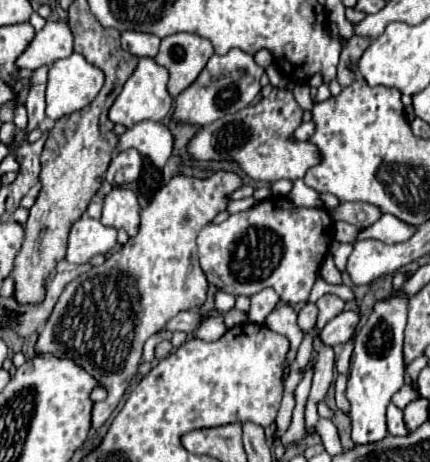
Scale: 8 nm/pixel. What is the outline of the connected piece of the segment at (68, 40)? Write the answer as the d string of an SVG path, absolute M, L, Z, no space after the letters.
M47 22L25 48L25 52L17 58L19 68L35 70L39 66L51 66L53 62L67 58L73 52L73 36L67 24L63 22Z

